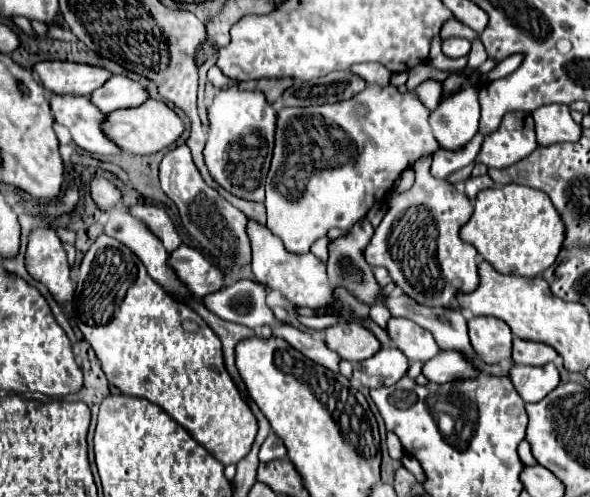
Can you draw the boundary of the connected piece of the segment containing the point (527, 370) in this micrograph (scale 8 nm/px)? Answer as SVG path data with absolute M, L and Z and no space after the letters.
M553 364L547 366L513 366L511 382L525 402L543 400L559 386L559 372Z

